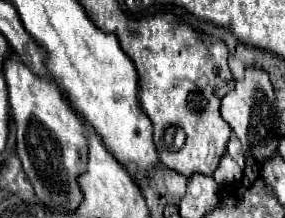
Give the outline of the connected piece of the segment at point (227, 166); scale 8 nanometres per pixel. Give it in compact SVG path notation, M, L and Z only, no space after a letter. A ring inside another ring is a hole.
M223 153L221 163L219 163L219 167L215 169L215 173L213 173L213 179L217 181L219 187L231 185L231 183L235 183L235 181L241 179L241 167L229 157L229 153Z

